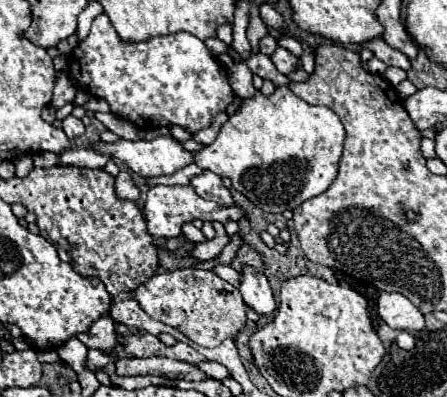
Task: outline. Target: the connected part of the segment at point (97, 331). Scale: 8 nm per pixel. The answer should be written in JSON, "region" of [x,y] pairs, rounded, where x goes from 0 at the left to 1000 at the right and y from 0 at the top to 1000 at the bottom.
{"region":[[[230,796],[221,801],[217,811],[204,816],[204,826],[186,841],[172,841],[172,851],[195,872],[195,877],[217,877],[217,882],[248,882],[262,856],[266,856],[266,841],[257,836],[257,811],[244,801],[244,796]]]}

